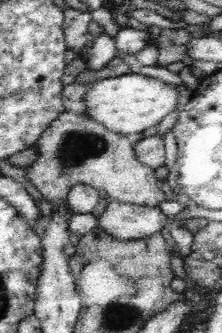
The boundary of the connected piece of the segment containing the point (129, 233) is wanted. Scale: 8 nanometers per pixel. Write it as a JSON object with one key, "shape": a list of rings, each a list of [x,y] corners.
{"shape":[[[108,200],[108,207],[96,218],[97,227],[121,241],[144,238],[169,228],[167,216],[157,207]]]}

